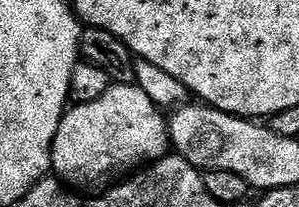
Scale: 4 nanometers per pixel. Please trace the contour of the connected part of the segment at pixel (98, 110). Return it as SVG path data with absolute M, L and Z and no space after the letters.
M136 83L111 84L100 99L67 108L52 143L50 168L53 176L71 190L105 191L139 167L167 156L170 148L170 130L163 110Z

